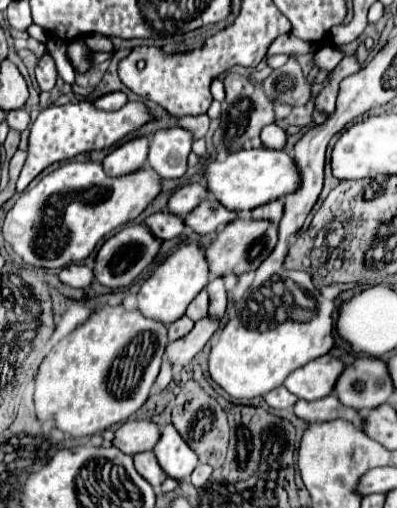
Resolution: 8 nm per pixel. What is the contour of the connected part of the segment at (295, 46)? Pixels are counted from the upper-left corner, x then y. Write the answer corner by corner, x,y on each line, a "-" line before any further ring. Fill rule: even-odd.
287,33
287,35
281,35
277,37
269,49
267,49
267,57
271,55
277,55
277,53
289,53
289,55
305,55
305,53
311,53
315,47
313,43
307,43
307,41
301,41
297,39
295,35

